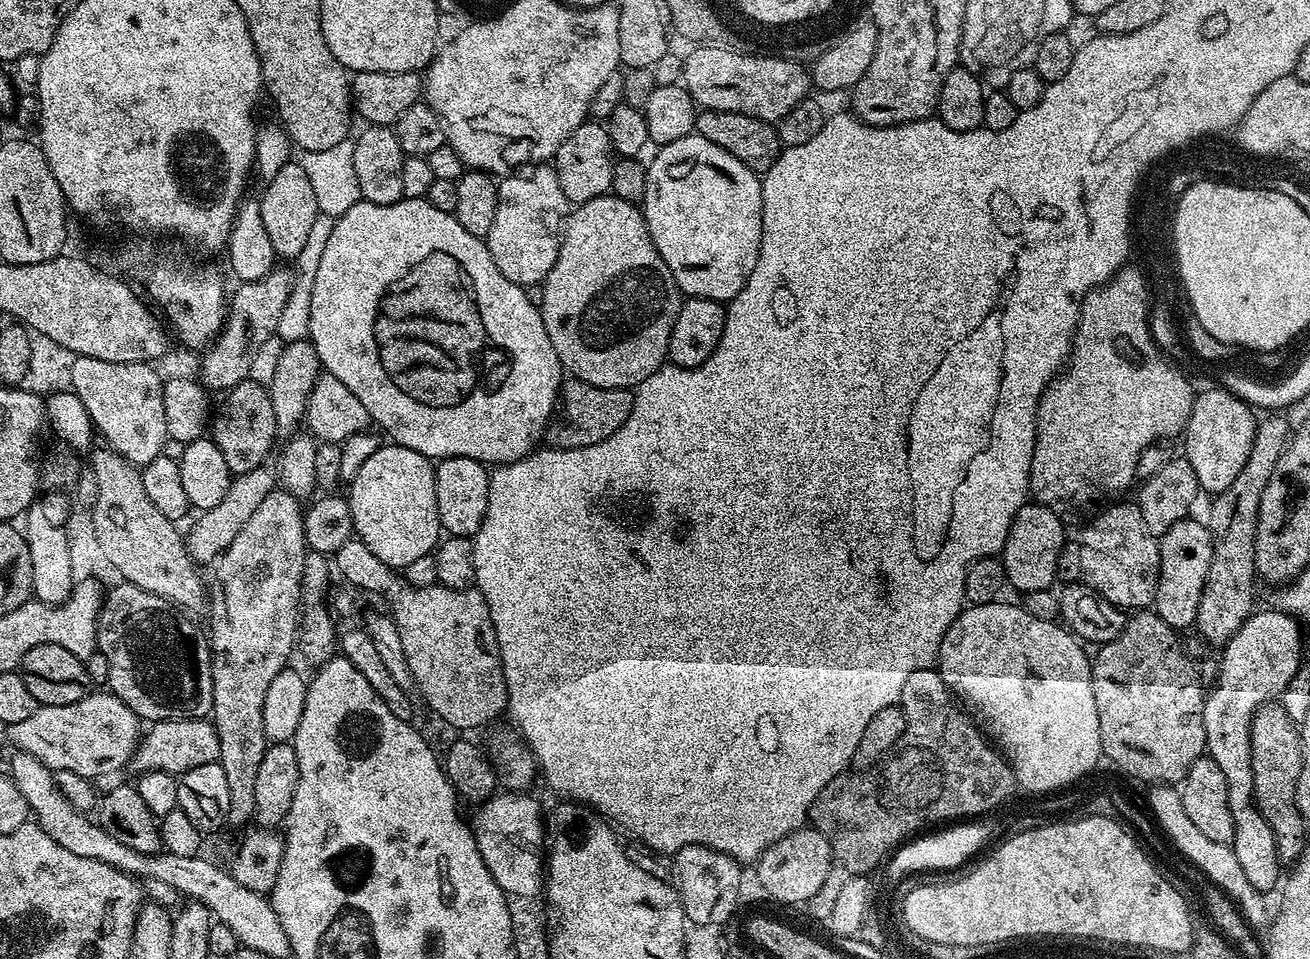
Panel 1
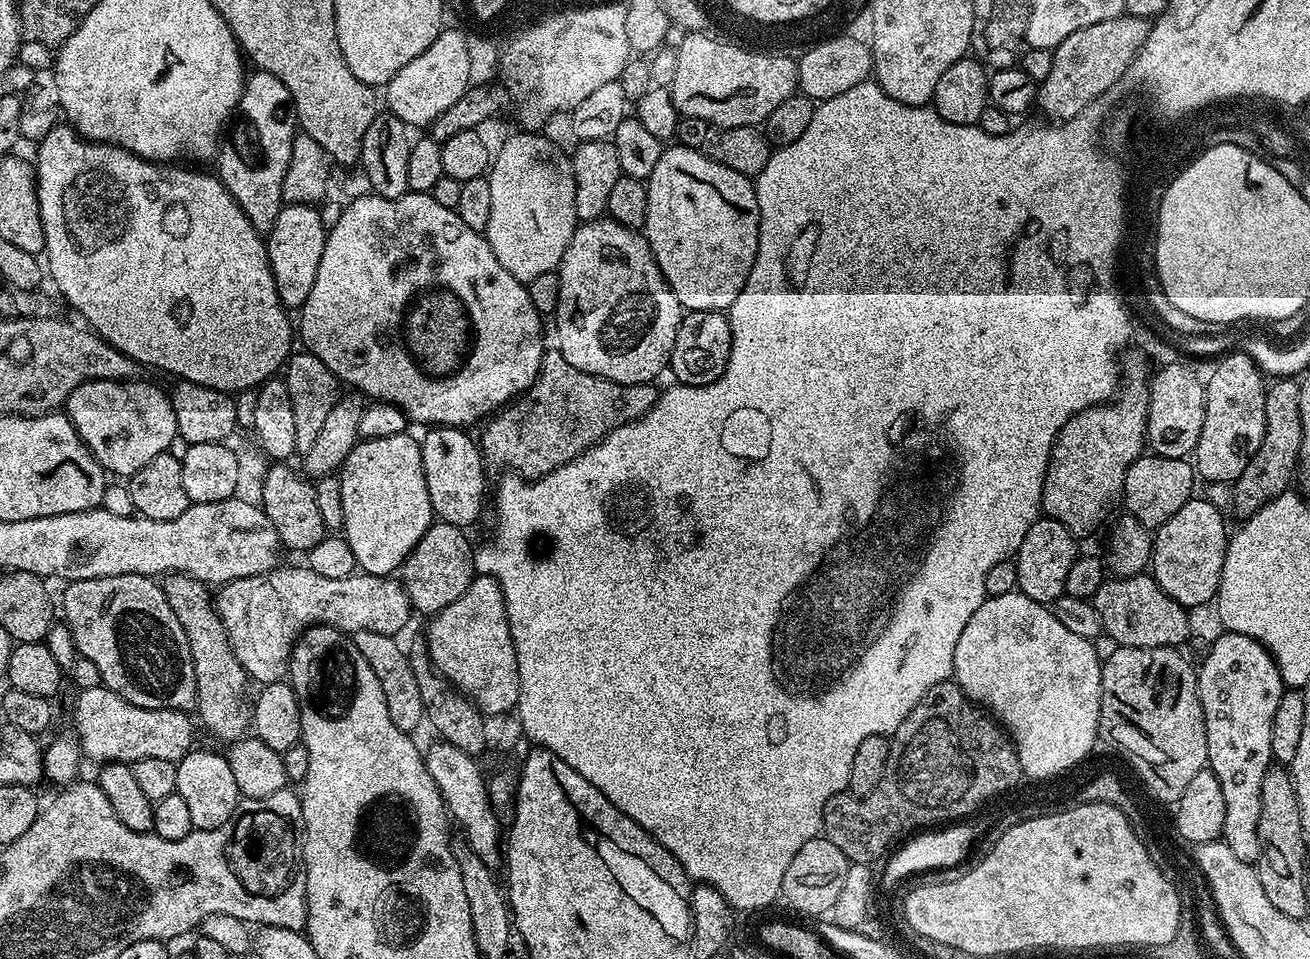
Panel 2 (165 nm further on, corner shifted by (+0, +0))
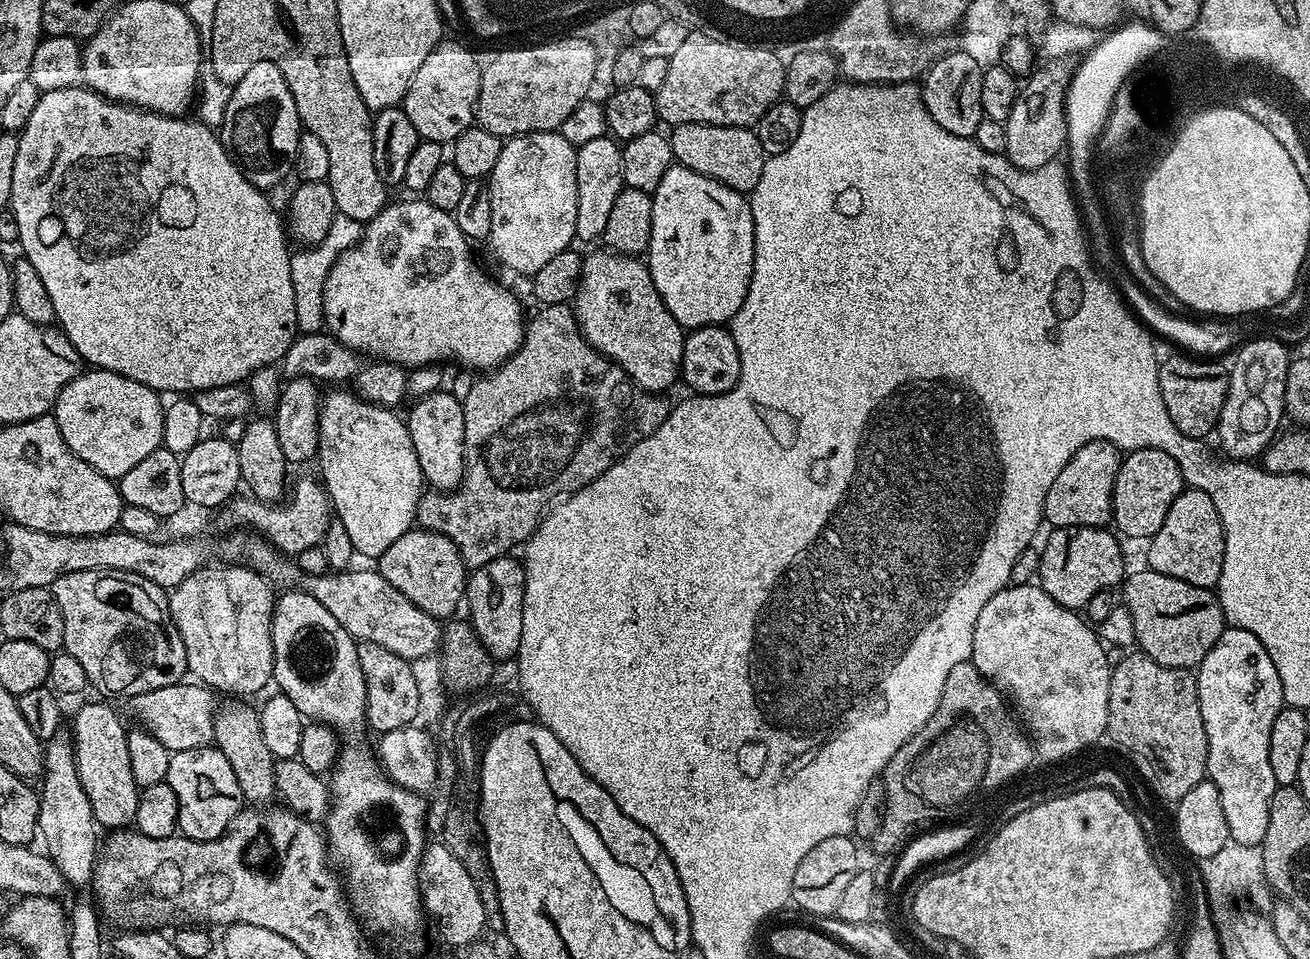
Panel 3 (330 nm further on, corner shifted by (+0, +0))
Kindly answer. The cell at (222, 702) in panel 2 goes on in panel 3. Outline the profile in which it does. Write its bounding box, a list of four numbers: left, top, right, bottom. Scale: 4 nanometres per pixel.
[212,702,277,806]

